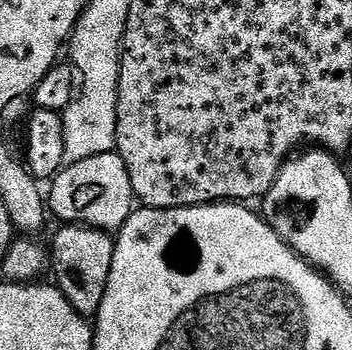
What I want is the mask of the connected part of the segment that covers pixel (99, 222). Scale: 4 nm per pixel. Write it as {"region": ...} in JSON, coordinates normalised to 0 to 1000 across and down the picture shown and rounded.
{"region":[[[330,434],[259,446],[259,457],[224,457],[224,469],[185,474],[148,511],[142,531],[151,534],[134,543],[134,589],[148,620],[153,611],[173,640],[330,663],[384,597],[372,503]]]}

